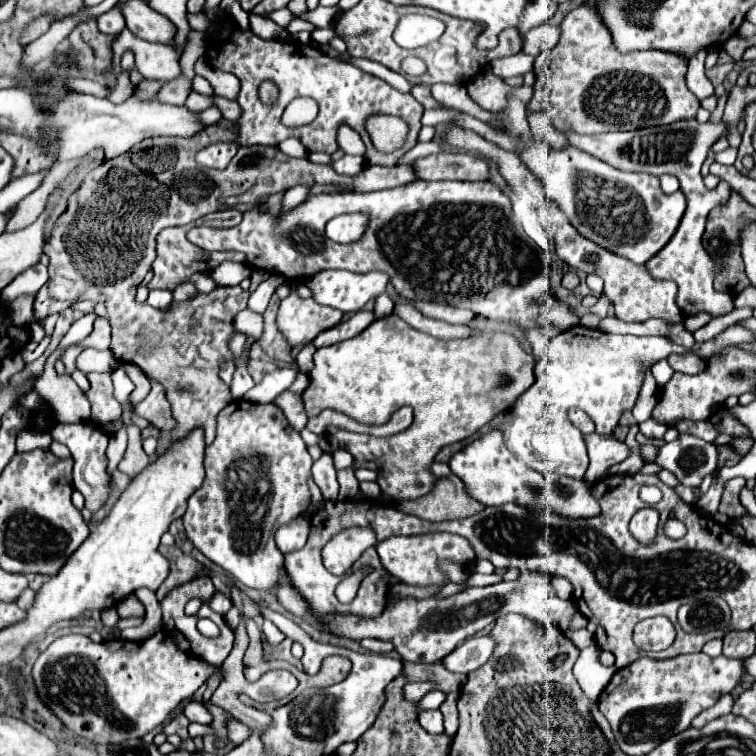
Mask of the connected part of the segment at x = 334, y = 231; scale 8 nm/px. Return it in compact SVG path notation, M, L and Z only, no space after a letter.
M343 215L327 223L327 237L340 244L349 244L359 240L365 231L365 215Z

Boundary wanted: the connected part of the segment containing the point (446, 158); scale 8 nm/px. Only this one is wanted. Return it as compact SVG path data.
M439 153L439 155L431 155L425 159L417 159L415 161L415 169L413 171L413 181L417 179L425 179L425 181L445 181L445 179L455 179L455 181L487 181L489 179L489 161L483 157L475 157L473 153Z

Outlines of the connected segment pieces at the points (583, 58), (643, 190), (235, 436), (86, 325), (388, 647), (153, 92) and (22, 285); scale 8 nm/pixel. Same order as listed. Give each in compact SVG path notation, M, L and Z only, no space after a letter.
M581 5L573 9L561 21L559 29L561 29L559 41L547 53L547 73L541 73L537 77L537 83L533 87L535 89L533 99L527 105L529 113L549 111L555 129L559 133L565 135L565 129L577 131L579 135L595 135L605 131L631 131L695 117L699 109L699 99L685 85L687 63L681 57L663 51L637 51L629 55L617 53L611 43L607 27L601 23L599 15L591 5Z
M527 139L527 145L521 153L523 163L539 175L545 195L559 205L573 227L585 239L637 265L649 261L671 239L685 213L685 195L681 191L665 195L655 175L617 171L575 147L555 151L547 143L531 139Z
M245 399L231 401L217 415L217 437L205 449L205 481L189 497L189 507L183 515L187 537L205 557L233 575L245 587L257 591L275 591L277 583L281 581L283 553L275 547L273 535L279 527L295 521L305 511L311 499L307 483L311 479L311 467L313 459L307 451L307 445L303 443L299 431L289 425L277 405L257 405Z
M91 313L91 315L83 315L83 317L79 319L79 323L73 323L73 325L71 325L71 329L67 331L67 335L61 339L59 347L61 347L61 349L65 349L67 345L73 345L75 341L85 339L85 337L89 335L89 331L91 331L91 325L93 325L95 317L97 317L95 313Z
M363 639L361 645L371 653L389 653L389 651L393 651L393 643L381 641L381 639Z
M141 79L141 83L135 87L133 97L141 101L153 101L157 99L157 93L163 89L167 81L155 81L155 79Z
M35 265L29 267L27 271L23 271L21 275L17 275L3 291L1 291L1 301L5 305L13 303L17 297L21 295L37 295L37 291L47 283L47 267L45 265Z

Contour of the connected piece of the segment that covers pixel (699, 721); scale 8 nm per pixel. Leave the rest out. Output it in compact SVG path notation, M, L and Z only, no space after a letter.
M723 695L713 707L705 709L703 713L699 713L695 719L693 719L693 727L705 727L705 723L713 721L713 719L719 719L721 715L727 715L731 713L731 707L733 707L733 697L731 695Z

